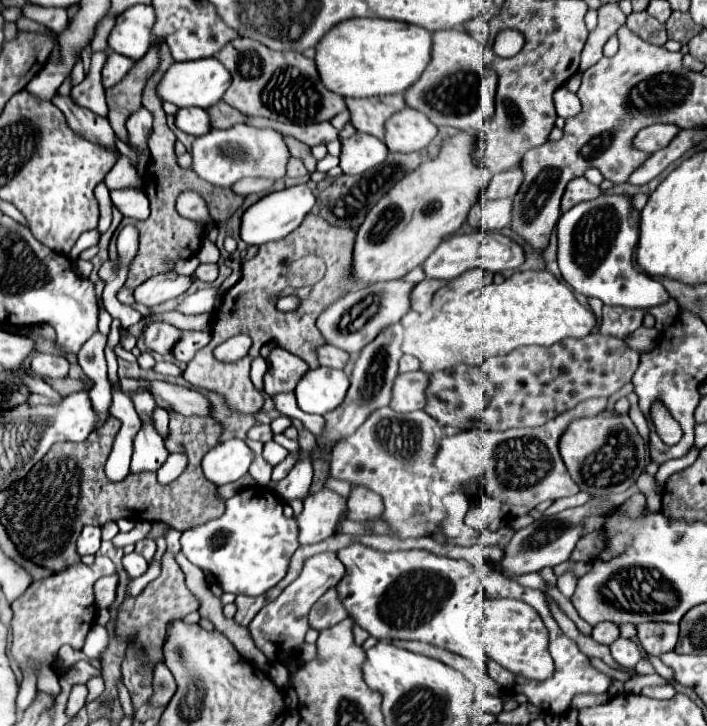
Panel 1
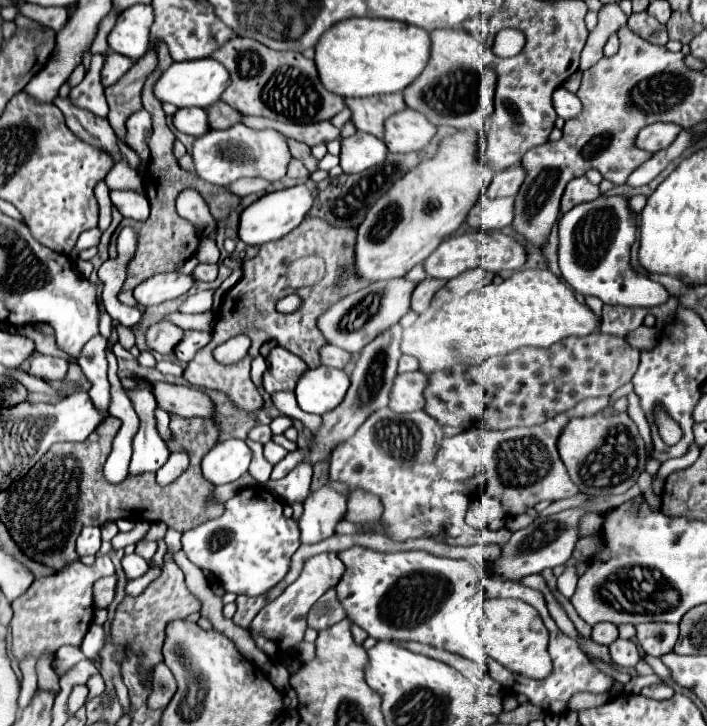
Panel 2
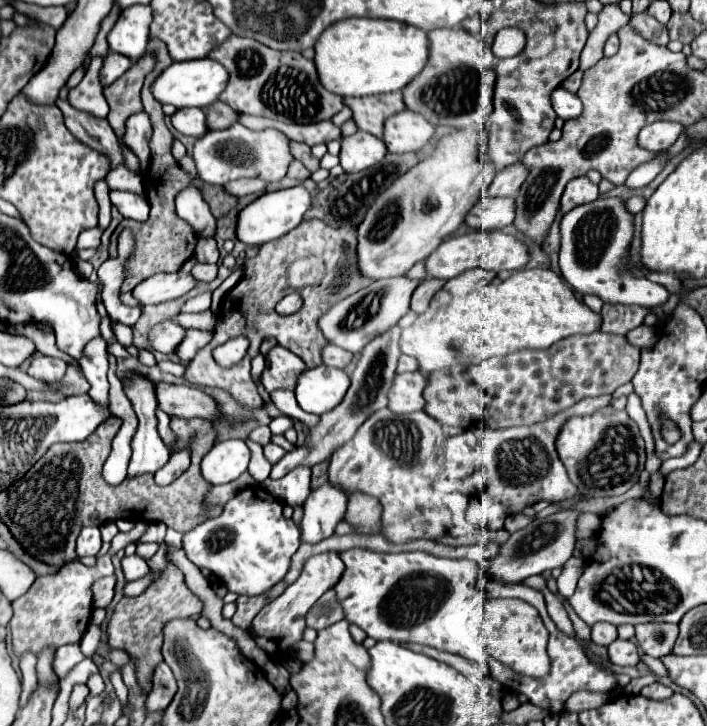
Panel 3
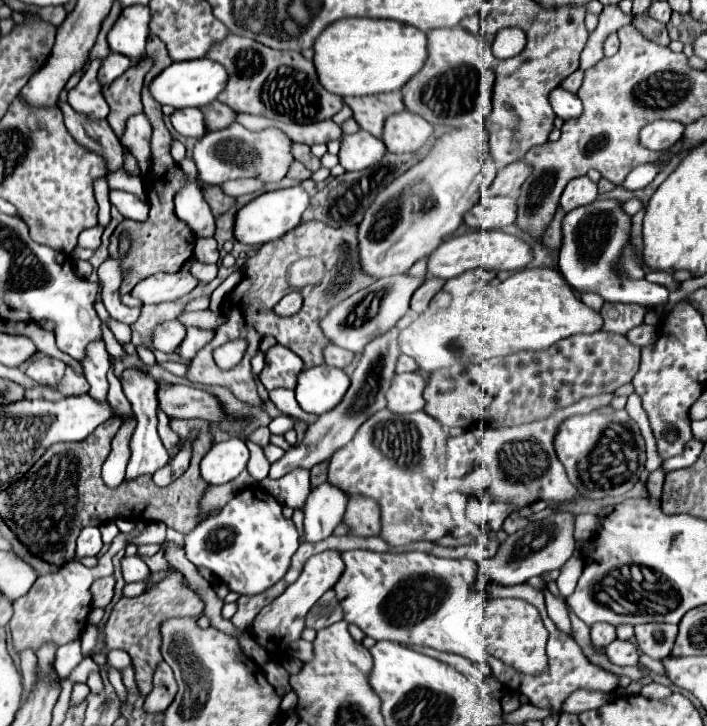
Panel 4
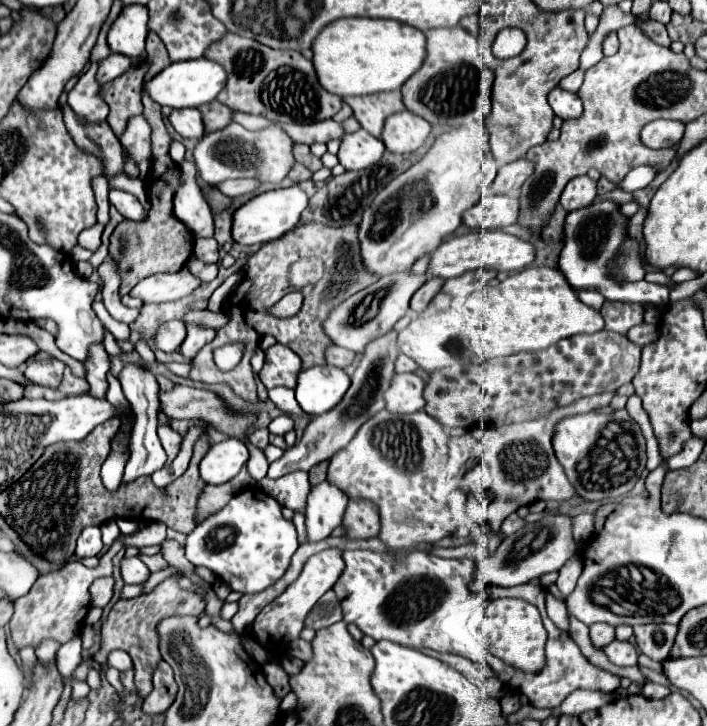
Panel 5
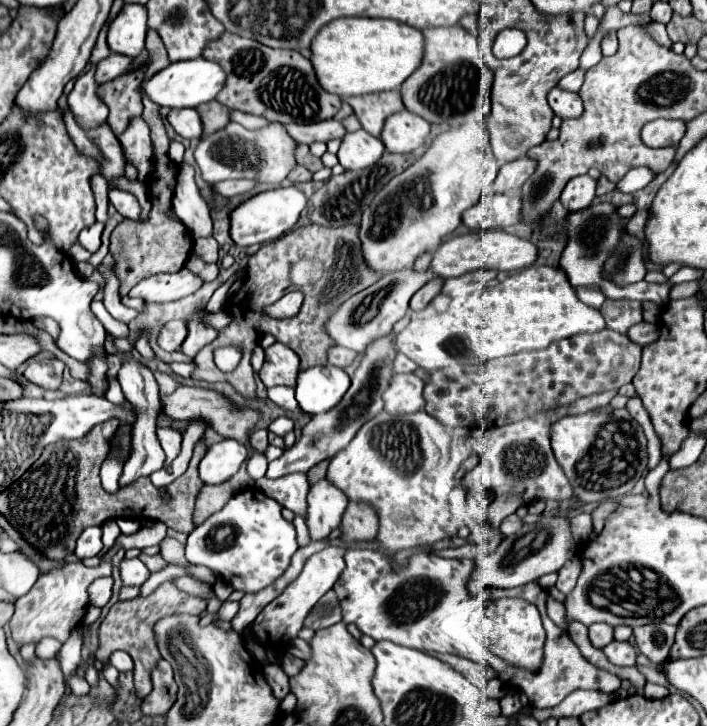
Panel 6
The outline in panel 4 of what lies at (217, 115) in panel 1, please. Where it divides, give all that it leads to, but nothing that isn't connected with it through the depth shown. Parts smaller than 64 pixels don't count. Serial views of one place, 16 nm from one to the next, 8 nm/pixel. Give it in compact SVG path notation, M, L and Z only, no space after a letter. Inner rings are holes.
M214 100L212 104L206 104L204 108L200 108L204 112L204 124L206 124L206 132L214 132L214 130L222 130L226 126L230 126L234 122L234 112L232 108L228 108L226 104Z

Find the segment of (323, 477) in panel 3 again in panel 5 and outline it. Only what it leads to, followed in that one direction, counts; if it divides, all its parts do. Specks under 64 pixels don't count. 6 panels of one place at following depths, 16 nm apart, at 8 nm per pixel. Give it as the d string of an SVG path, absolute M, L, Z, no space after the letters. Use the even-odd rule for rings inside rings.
M326 460L320 462L320 464L316 464L314 468L310 468L310 470L308 470L310 484L318 484L320 480L324 480L324 478L326 478L326 468L328 468L328 462L326 462Z

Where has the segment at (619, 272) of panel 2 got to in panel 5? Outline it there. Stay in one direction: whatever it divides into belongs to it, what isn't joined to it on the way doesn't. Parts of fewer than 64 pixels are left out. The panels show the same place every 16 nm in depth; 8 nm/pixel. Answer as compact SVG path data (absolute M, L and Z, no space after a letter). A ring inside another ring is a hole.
M594 202L588 208L580 208L576 212L570 212L566 216L564 226L564 248L560 254L560 270L564 272L566 280L574 288L588 288L598 290L606 300L624 300L624 302L652 302L658 306L668 304L668 292L670 288L666 284L650 284L646 280L640 282L626 282L618 284L608 274L608 260L614 256L624 242L624 236L628 234L628 218L620 214L618 206L614 202Z

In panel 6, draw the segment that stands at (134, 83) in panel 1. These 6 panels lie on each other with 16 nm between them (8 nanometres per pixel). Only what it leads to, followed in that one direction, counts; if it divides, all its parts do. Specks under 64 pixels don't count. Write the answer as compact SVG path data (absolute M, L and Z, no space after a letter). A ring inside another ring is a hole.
M142 70L126 72L124 76L98 86L100 100L110 108L108 126L116 136L128 128L130 120L142 116L142 94L140 94L140 80L144 78Z

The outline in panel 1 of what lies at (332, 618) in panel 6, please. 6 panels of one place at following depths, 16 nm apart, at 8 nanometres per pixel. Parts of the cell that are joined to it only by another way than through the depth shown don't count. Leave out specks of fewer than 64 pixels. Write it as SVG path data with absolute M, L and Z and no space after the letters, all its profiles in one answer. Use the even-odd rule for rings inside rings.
M332 588L312 606L312 610L308 614L308 624L314 630L324 630L328 626L334 626L334 624L342 622L344 618L346 618L346 610L340 604L336 588Z

